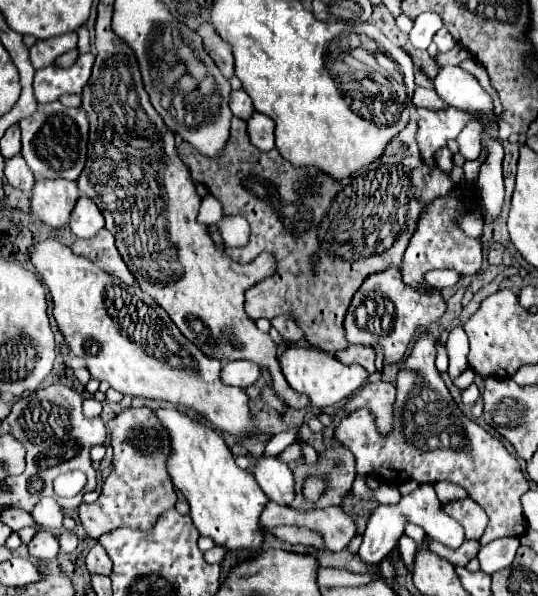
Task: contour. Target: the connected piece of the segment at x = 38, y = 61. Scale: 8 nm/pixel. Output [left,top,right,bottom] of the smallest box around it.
[30,33,78,69]

